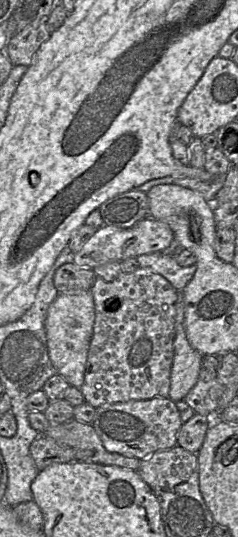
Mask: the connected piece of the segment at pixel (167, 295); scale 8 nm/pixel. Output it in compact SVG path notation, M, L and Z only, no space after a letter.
M140 266L134 272L121 273L112 281L105 281L97 276L90 291L94 300L95 320L84 382L80 387L85 402L98 408L105 404L130 400L167 398L174 357L176 307L180 292L162 275Z

